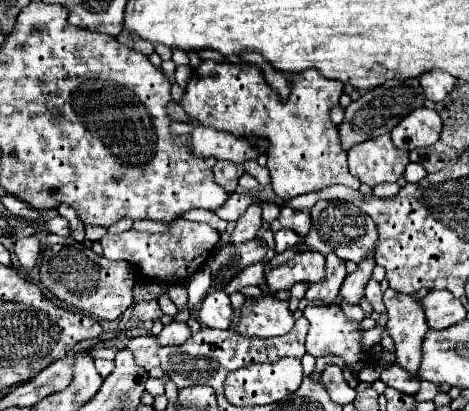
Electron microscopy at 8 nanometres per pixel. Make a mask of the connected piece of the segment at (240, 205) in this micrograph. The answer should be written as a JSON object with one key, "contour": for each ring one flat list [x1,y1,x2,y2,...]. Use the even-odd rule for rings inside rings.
{"contour":[[233,193,219,209,215,209,215,213,225,221,237,221,251,203,261,203,261,201,255,197,243,197,239,193]]}

